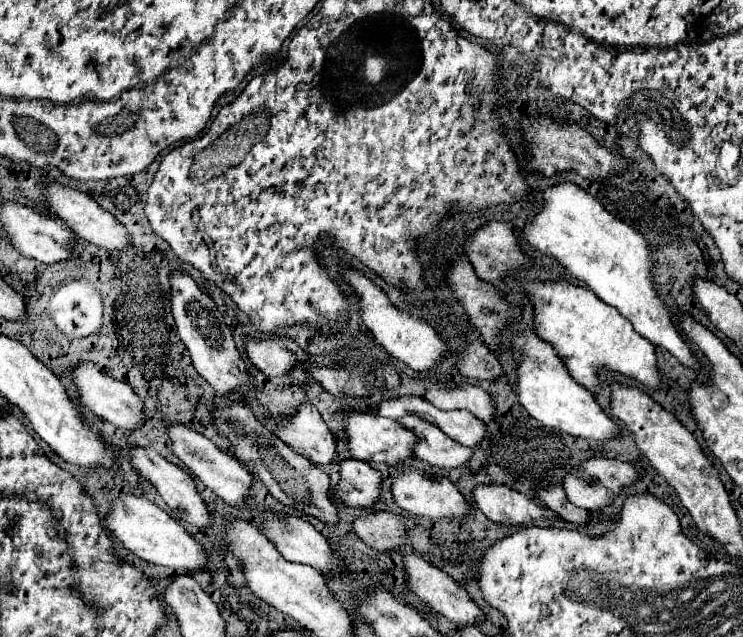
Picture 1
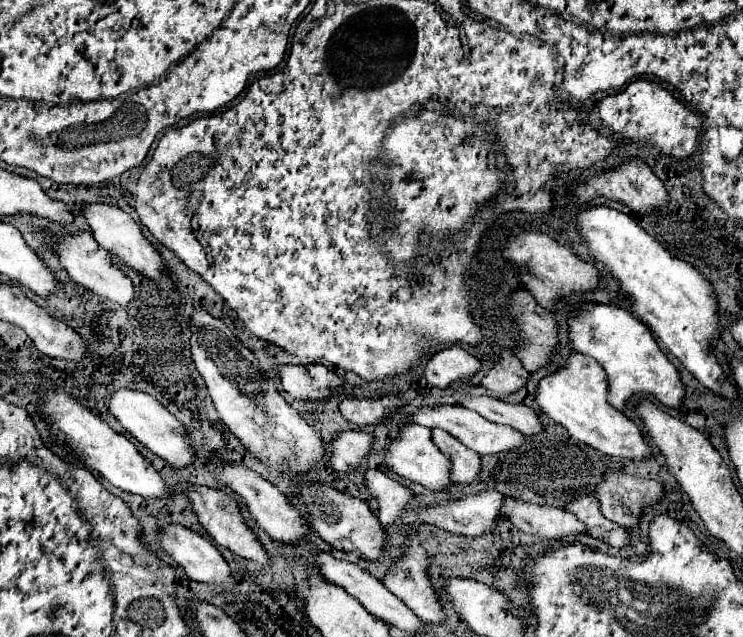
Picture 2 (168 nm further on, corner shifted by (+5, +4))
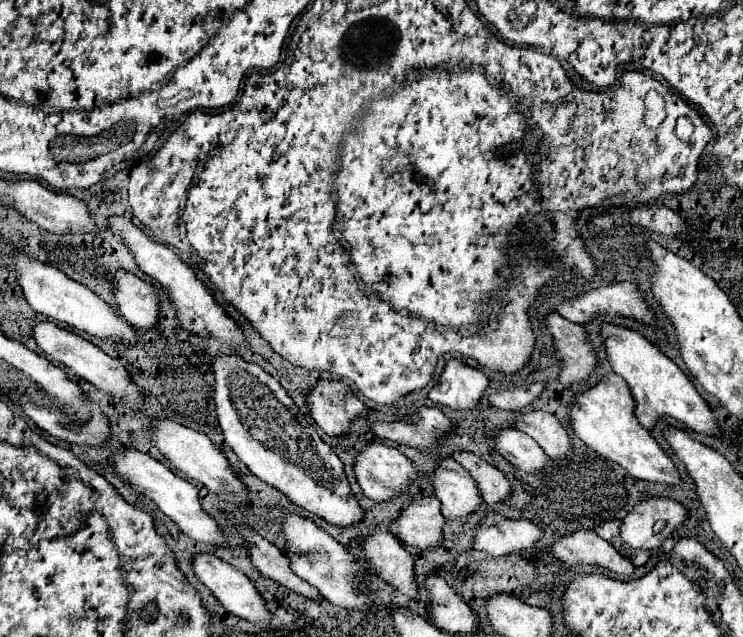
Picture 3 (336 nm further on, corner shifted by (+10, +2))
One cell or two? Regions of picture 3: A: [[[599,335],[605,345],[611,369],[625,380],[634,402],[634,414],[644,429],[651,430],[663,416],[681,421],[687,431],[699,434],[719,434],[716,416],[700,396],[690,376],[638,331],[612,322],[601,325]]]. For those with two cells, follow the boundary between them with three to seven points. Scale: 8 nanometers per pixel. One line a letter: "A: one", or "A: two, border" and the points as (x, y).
A: one

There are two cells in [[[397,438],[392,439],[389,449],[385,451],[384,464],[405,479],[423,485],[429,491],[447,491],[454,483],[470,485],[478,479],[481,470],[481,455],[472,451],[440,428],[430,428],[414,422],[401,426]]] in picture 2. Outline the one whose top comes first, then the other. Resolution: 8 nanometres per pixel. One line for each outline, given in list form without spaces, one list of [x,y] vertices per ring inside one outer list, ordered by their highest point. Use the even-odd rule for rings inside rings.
[[[414,422],[401,426],[397,438],[392,439],[389,449],[385,451],[384,464],[386,469],[392,470],[405,479],[423,485],[429,491],[447,491],[455,482],[451,478],[451,460],[442,453],[432,442],[430,428]]]
[[[440,428],[432,429],[432,442],[435,447],[450,457],[451,478],[455,483],[470,485],[478,479],[481,470],[481,455],[472,451]]]

